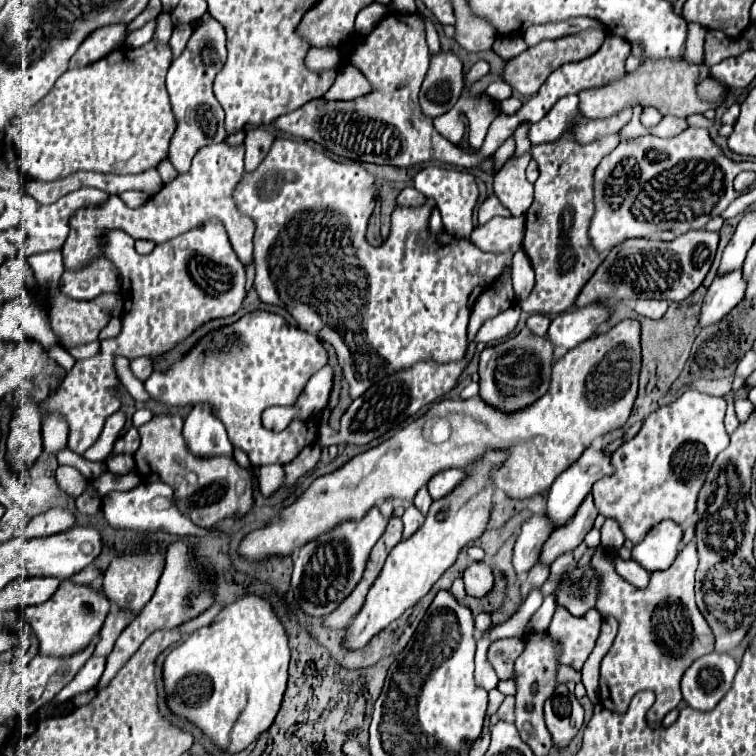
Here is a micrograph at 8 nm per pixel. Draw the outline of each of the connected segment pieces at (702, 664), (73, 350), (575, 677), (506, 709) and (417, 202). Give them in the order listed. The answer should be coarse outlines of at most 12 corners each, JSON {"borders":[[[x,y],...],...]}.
{"borders":[[[728,653],[696,659],[682,677],[684,701],[710,711],[730,691]],[[100,343],[64,347],[72,357],[94,357]],[[566,665],[556,671],[558,683],[581,682],[581,672]],[[506,697],[498,709],[498,717],[514,723],[514,697]],[[414,187],[398,195],[400,207],[420,207],[426,197]]]}

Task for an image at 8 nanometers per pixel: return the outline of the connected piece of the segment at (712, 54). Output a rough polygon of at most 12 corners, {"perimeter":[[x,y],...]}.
{"perimeter":[[708,31],[704,63],[716,65],[744,53],[744,37]]}

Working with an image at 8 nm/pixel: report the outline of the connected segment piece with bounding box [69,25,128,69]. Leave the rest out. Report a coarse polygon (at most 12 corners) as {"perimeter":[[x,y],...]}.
{"perimeter":[[126,25],[94,31],[69,68],[96,63],[126,41]]}

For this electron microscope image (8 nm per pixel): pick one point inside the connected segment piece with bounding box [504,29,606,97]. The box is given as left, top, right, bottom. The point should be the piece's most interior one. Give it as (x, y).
(525, 73)

